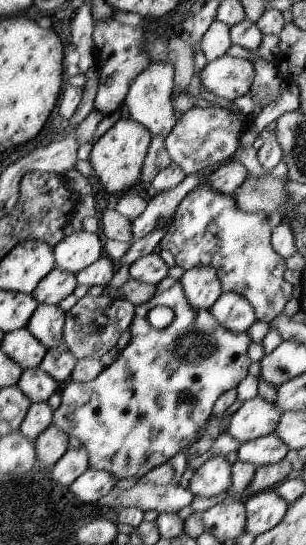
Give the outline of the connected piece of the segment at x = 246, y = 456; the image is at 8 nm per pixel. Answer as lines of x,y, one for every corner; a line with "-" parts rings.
270,433
242,443
237,450
237,455
239,460
251,463
251,465
259,468
263,467
263,465
279,463
285,458
288,451
289,447
275,433

